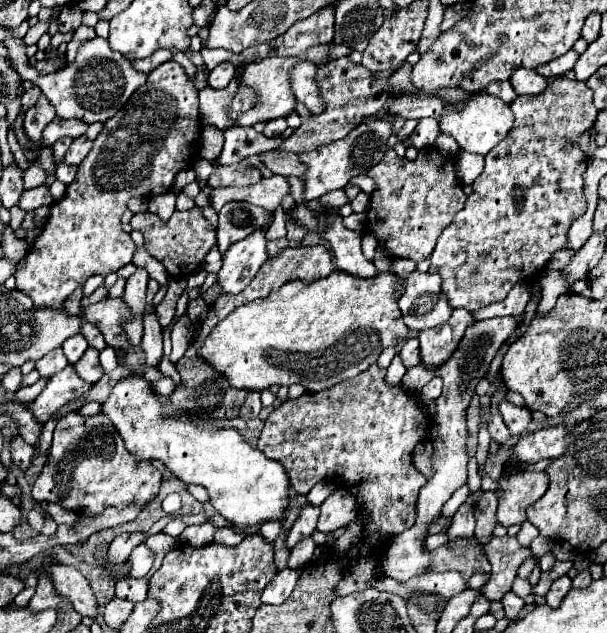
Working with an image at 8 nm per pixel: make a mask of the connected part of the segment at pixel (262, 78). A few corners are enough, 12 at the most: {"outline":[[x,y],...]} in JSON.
{"outline":[[265,58],[241,72],[259,106],[239,118],[253,126],[295,112],[289,74],[299,58]]}

